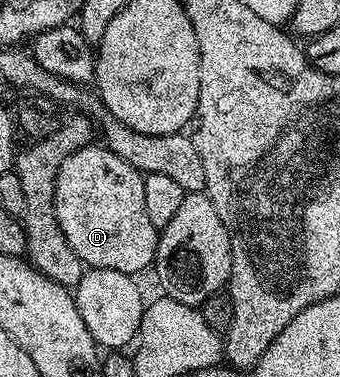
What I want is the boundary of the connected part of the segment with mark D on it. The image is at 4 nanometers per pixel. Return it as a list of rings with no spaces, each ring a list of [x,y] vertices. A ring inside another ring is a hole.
[[[90,143],[79,151],[67,155],[67,159],[63,159],[59,167],[53,195],[53,206],[59,219],[59,227],[82,266],[140,275],[139,273],[148,265],[150,268],[154,264],[159,236],[159,230],[147,216],[147,206],[143,199],[145,178],[139,170],[131,167],[131,163],[119,159],[119,155],[96,144]]]

